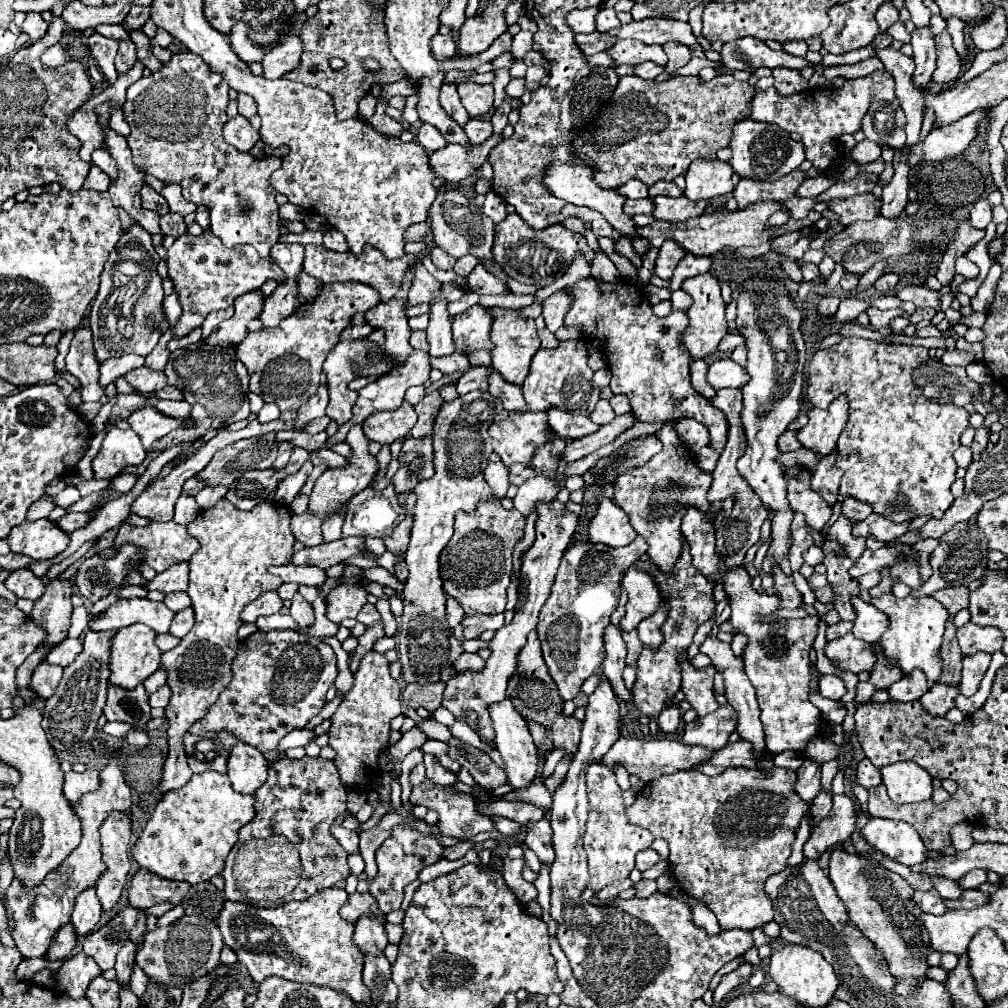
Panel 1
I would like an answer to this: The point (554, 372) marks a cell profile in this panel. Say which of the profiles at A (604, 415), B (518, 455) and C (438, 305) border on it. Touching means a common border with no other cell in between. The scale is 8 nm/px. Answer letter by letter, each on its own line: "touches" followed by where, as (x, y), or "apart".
A: touches (595, 407)
B: touches (538, 411)
C: apart

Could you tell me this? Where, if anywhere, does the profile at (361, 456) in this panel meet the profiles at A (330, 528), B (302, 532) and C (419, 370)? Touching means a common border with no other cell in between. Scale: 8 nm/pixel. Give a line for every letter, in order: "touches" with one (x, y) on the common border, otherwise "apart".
A: touches (334, 511)
B: touches (315, 514)
C: touches (350, 429)

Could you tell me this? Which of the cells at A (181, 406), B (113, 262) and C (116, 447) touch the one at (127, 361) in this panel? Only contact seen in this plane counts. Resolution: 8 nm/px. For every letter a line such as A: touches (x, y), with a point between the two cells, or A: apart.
A: apart
B: touches (123, 355)
C: apart

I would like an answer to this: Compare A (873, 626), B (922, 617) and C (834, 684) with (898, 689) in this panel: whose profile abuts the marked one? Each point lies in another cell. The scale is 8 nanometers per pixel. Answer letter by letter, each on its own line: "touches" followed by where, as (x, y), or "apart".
A: apart
B: touches (922, 672)
C: apart

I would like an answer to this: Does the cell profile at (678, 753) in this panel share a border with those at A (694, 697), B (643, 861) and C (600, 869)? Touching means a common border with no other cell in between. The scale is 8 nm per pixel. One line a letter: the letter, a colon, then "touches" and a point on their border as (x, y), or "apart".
A: apart
B: apart
C: touches (605, 766)

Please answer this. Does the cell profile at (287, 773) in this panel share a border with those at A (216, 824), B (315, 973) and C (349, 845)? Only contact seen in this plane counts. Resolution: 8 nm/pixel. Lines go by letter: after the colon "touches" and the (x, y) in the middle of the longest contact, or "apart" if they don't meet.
A: touches (249, 820)
B: touches (313, 894)
C: touches (337, 842)

